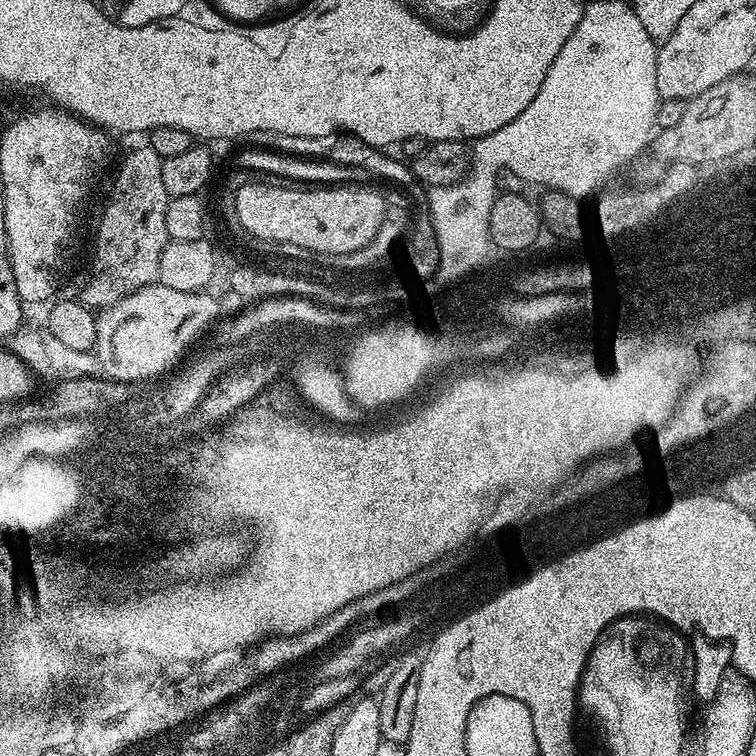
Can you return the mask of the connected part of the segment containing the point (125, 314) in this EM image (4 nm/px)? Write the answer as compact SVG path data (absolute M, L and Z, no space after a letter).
M153 282L126 294L109 308L99 309L96 321L96 347L99 373L110 380L135 382L163 377L173 371L184 352L194 340L213 322L219 321L221 314L212 300L199 294L170 290L170 286Z

